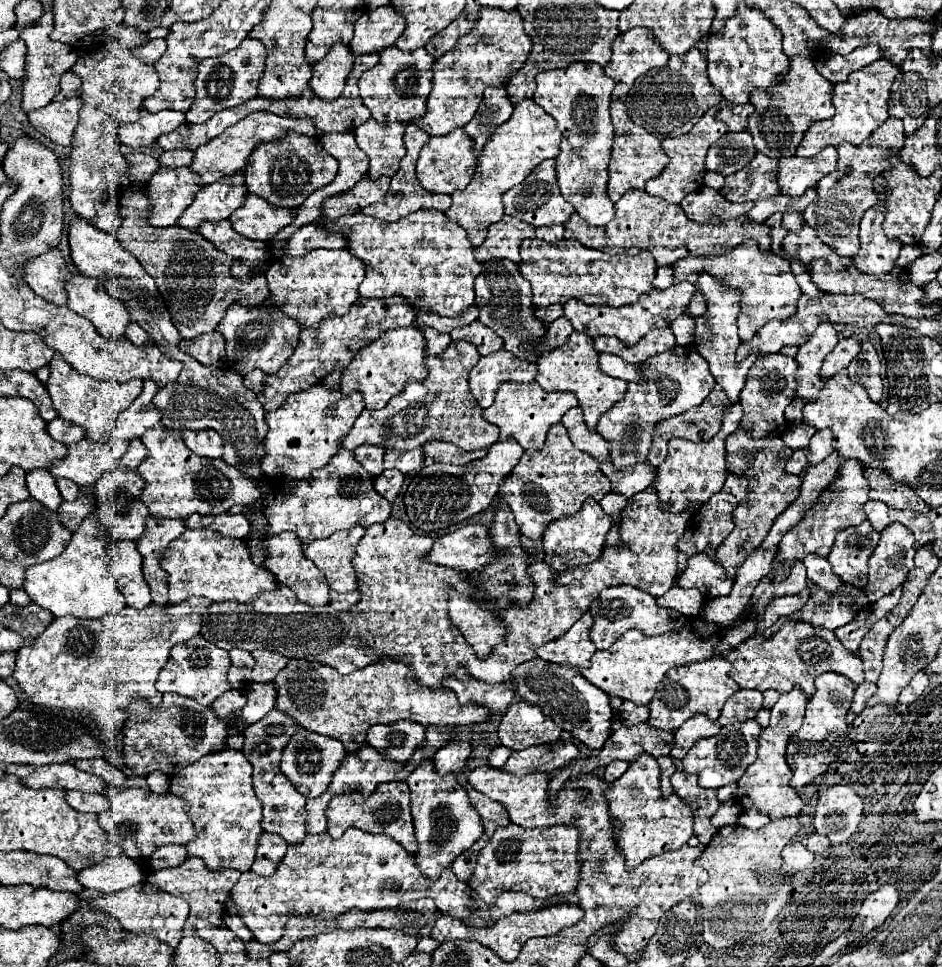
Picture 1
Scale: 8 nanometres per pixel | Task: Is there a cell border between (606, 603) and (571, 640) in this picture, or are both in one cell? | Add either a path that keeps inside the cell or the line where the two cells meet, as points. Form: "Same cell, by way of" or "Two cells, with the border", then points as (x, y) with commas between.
Two cells, with the border (588, 611), (589, 614), (593, 615), (594, 620), (593, 625), (589, 630), (589, 638), (598, 649)

